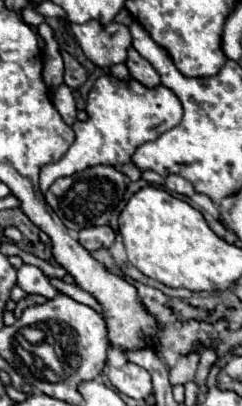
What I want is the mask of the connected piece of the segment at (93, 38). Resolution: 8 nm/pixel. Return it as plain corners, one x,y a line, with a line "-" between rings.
96,21
84,25
72,25
84,55
100,69
110,71
112,65
126,63
126,51
130,47
130,31
126,25
110,23
100,25

